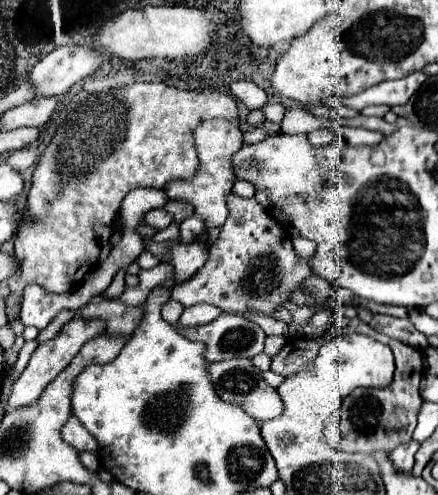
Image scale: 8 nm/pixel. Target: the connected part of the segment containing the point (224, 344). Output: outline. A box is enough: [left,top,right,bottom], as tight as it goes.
[179,314,265,362]

